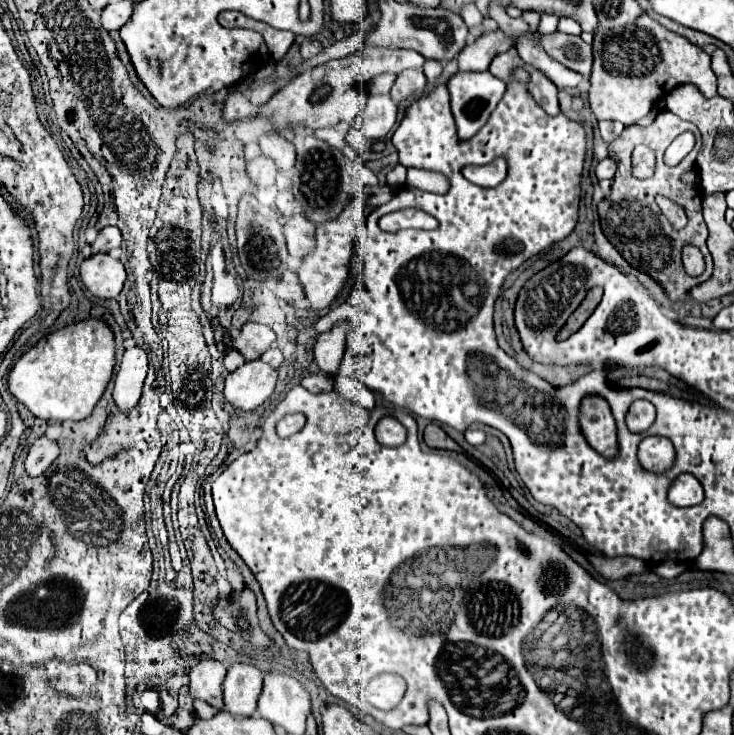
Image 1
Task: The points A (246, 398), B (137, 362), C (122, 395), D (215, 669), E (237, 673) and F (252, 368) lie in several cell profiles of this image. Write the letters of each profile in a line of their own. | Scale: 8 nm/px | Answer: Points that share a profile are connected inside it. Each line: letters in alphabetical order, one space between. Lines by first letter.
A F
B C
D
E

